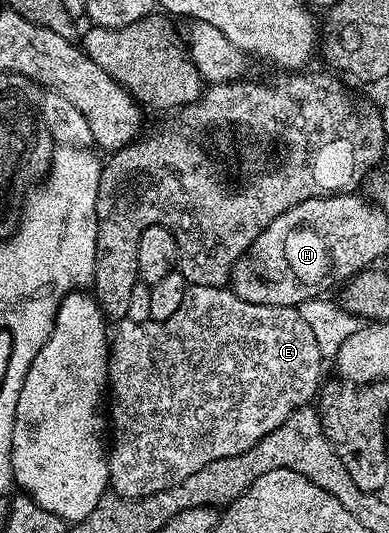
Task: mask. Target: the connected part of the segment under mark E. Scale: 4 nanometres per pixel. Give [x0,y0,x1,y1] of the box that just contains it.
[107,284,325,500]

